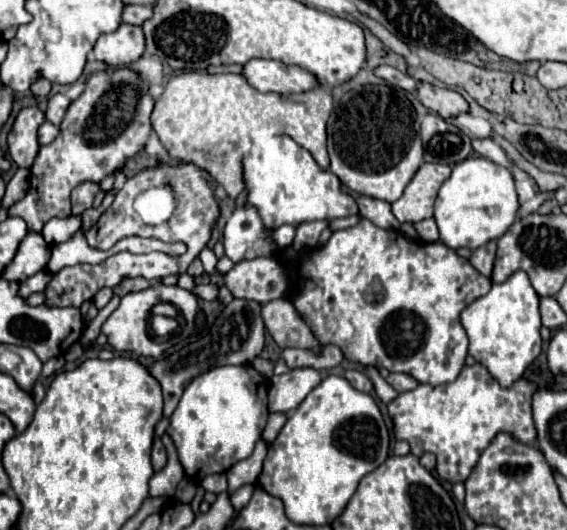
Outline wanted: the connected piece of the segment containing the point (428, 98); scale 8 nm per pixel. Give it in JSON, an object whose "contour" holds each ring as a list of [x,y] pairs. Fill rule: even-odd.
{"contour":[[[420,82],[416,86],[414,96],[418,98],[420,104],[424,104],[432,112],[438,112],[442,118],[452,118],[468,110],[468,102],[458,92],[448,88],[438,88],[426,82]]]}

